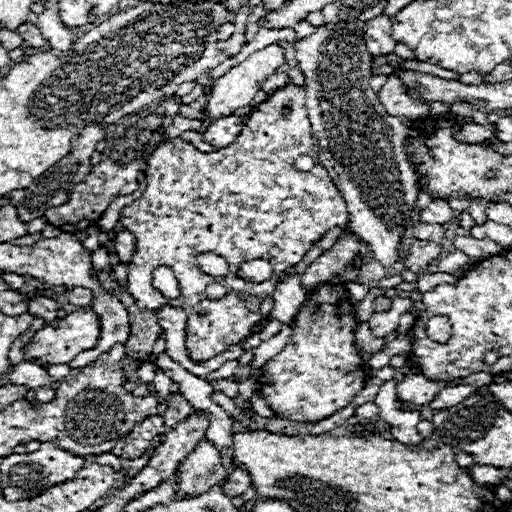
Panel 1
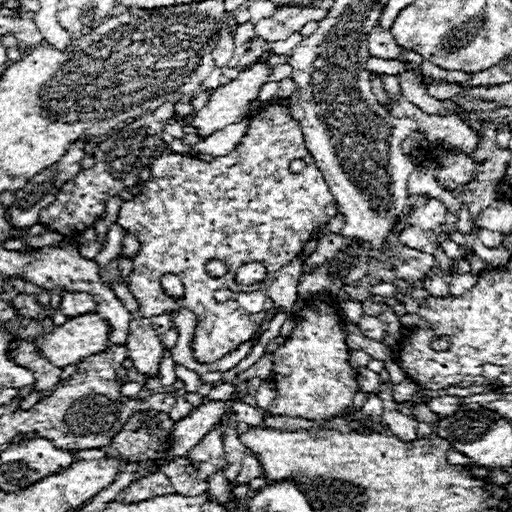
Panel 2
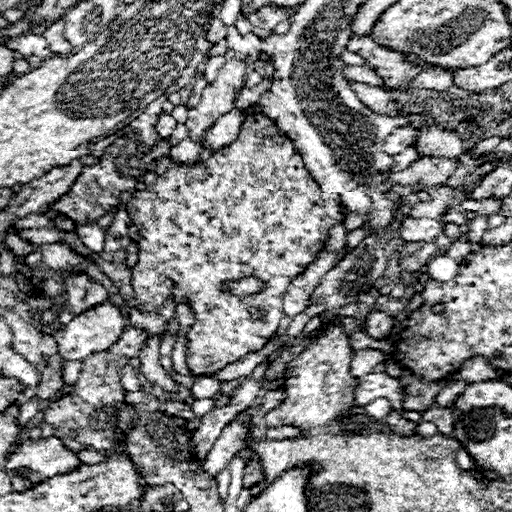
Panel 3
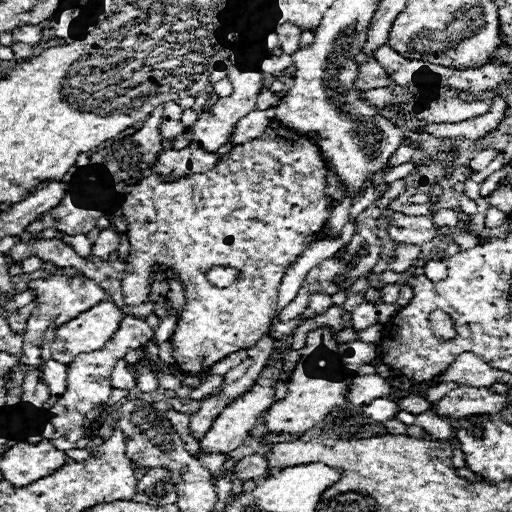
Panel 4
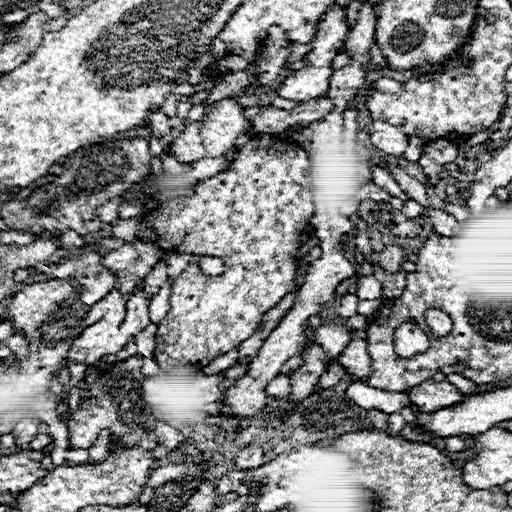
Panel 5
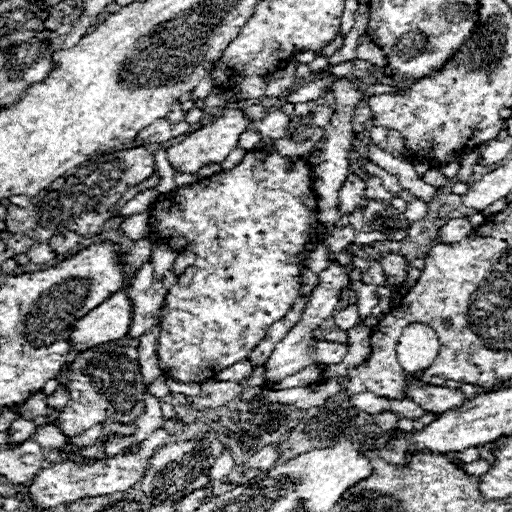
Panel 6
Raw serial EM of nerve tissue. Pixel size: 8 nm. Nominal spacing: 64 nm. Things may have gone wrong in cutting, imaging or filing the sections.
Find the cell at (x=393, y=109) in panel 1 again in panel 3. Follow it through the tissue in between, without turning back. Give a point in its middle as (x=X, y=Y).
(x=354, y=73)

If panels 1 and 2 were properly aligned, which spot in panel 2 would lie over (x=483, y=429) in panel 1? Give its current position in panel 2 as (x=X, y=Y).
(x=479, y=432)

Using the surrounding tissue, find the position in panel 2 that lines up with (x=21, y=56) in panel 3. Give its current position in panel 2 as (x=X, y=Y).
(x=10, y=41)

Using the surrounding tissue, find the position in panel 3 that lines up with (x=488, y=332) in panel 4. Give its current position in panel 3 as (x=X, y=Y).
(x=497, y=329)

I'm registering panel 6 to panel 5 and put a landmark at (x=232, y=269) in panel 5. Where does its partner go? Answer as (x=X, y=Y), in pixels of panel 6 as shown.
(x=233, y=275)

